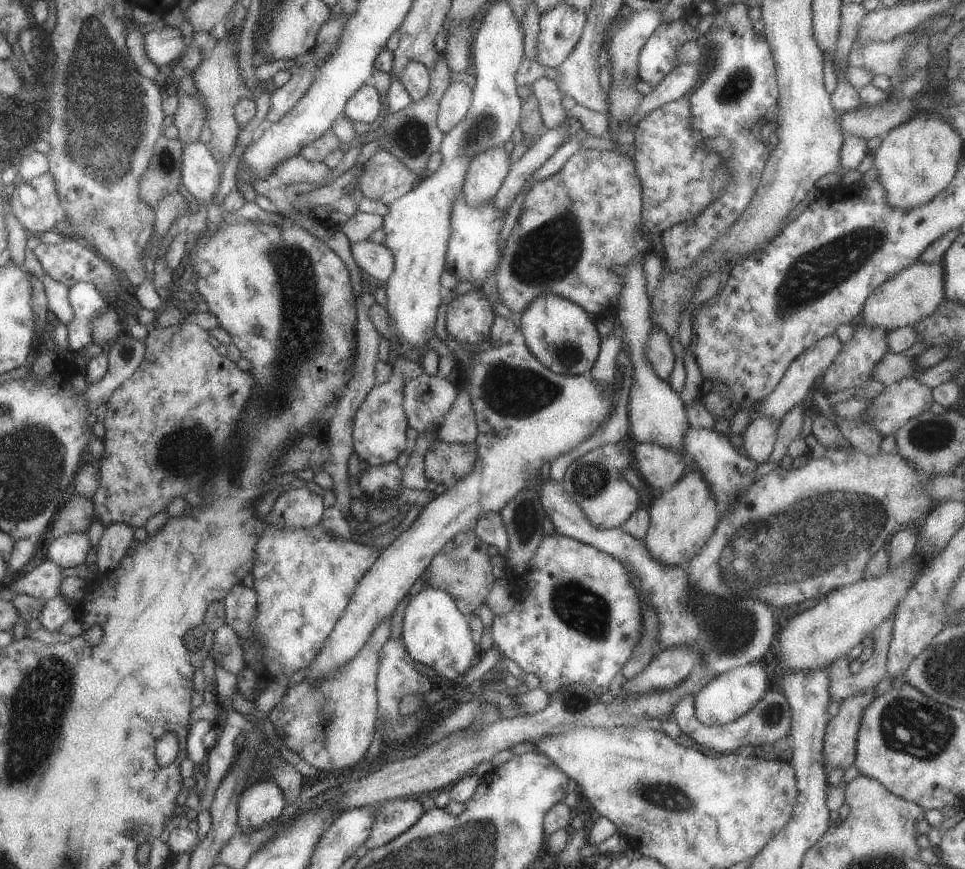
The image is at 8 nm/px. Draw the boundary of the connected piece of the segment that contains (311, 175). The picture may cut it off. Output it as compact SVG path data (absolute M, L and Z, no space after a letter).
M289 156L279 162L269 176L273 175L279 180L281 186L297 184L299 182L325 182L329 169L322 162L311 162L301 156Z

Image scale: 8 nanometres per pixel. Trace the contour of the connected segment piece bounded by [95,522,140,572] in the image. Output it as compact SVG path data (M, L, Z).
M115 522L103 530L103 536L95 546L97 570L105 572L113 570L117 562L125 555L129 544L139 536L140 533L134 533L131 526L125 526L121 522Z

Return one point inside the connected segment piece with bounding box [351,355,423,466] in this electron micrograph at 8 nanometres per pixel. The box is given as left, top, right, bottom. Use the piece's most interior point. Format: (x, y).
(378, 428)

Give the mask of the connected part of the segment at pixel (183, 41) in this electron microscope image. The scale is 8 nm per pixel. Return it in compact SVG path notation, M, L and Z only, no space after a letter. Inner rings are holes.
M156 27L144 35L147 60L162 70L181 57L188 43L188 36L183 36L176 27Z

